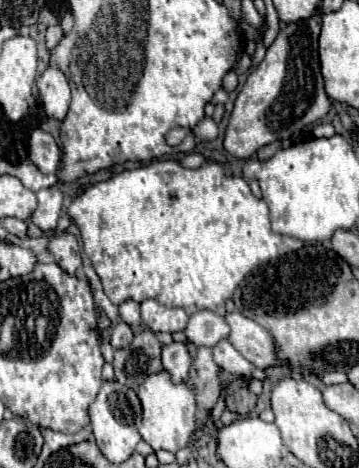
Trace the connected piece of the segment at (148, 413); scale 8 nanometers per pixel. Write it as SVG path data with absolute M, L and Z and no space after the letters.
M164 370L154 376L148 376L140 384L138 398L140 398L142 410L144 410L140 434L154 450L178 452L180 448L188 446L190 442L194 442L202 436L202 430L194 428L194 410L196 410L194 392L190 388L186 388L186 384L172 384L170 376Z

